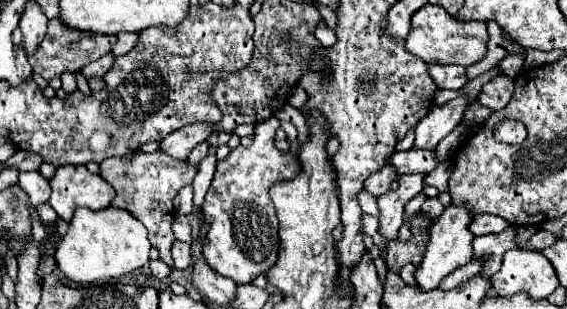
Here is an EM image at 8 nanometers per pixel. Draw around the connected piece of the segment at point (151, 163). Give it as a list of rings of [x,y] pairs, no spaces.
[[[163,151],[157,153],[129,153],[123,157],[109,157],[101,163],[101,171],[99,175],[115,189],[117,197],[113,201],[115,207],[129,211],[133,217],[137,217],[149,231],[149,241],[151,245],[159,251],[159,257],[165,265],[169,265],[169,269],[173,271],[173,255],[171,255],[171,247],[173,247],[173,231],[171,231],[171,223],[173,223],[173,199],[179,193],[181,187],[189,185],[195,177],[197,169],[191,167],[185,161],[173,159]]]

